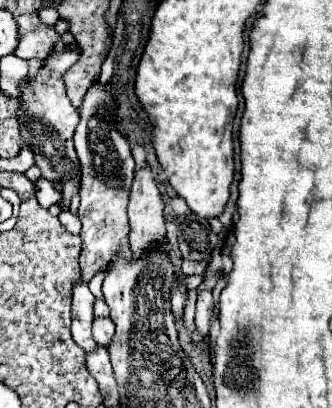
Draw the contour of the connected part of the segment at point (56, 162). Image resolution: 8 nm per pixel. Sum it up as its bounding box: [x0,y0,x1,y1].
[19,50,81,210]

